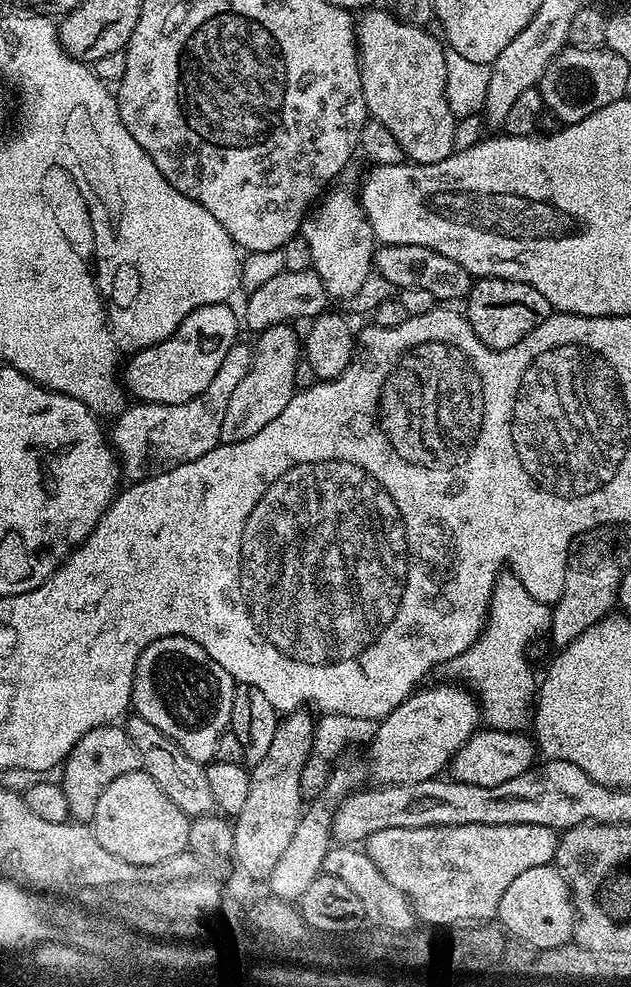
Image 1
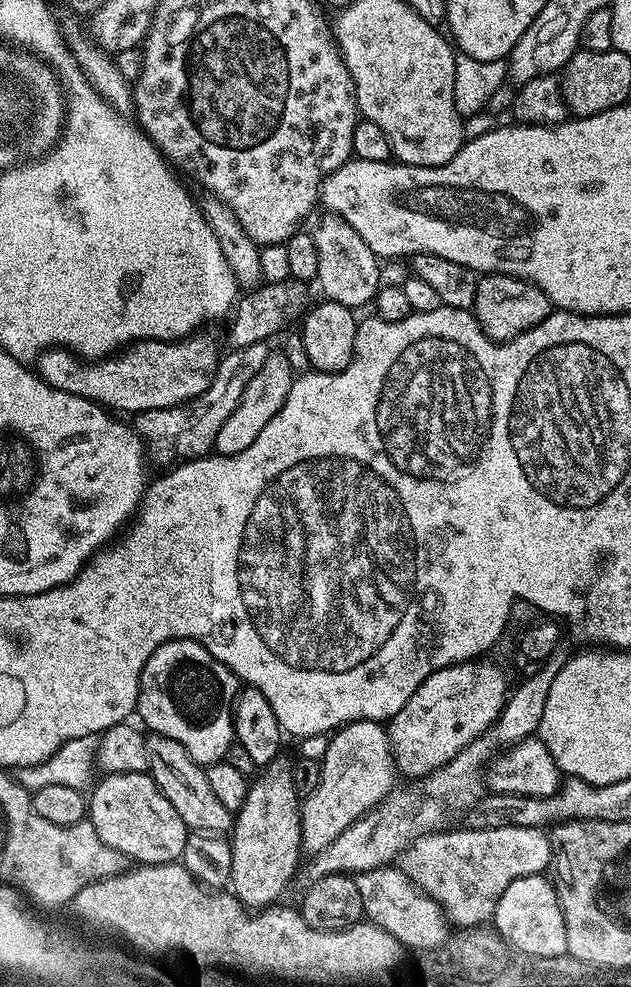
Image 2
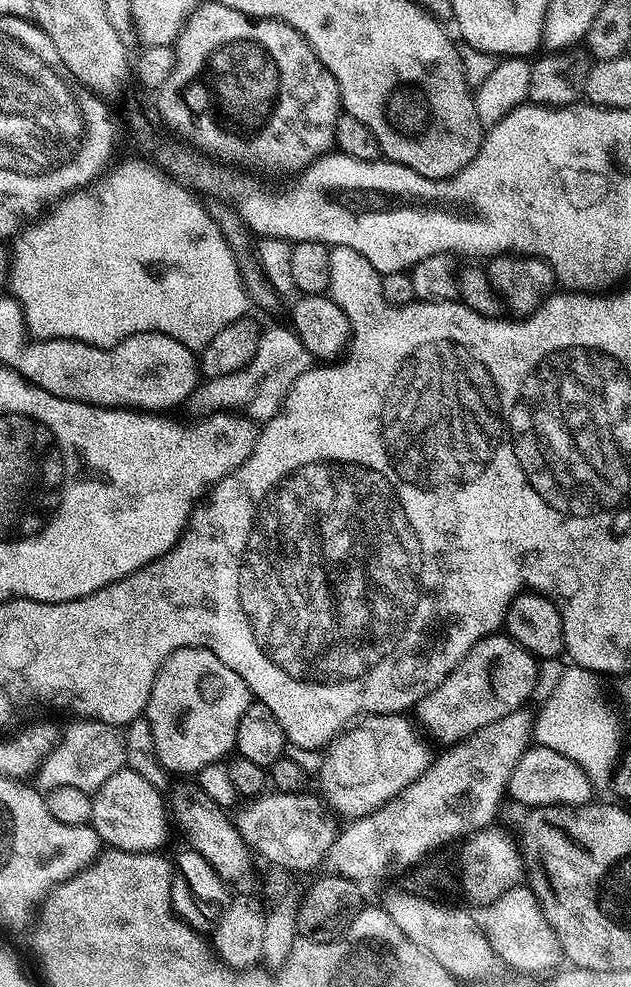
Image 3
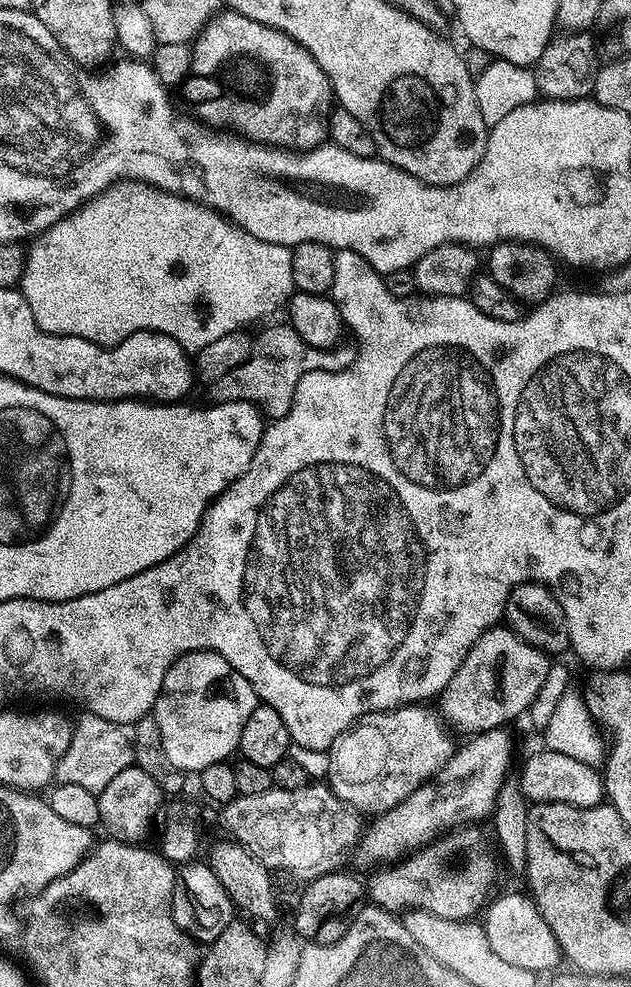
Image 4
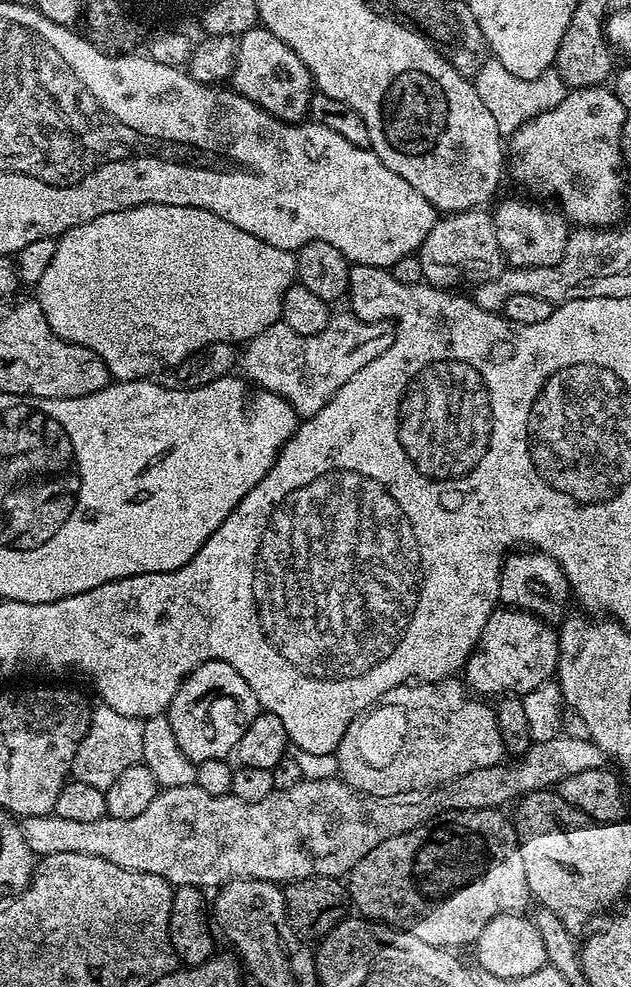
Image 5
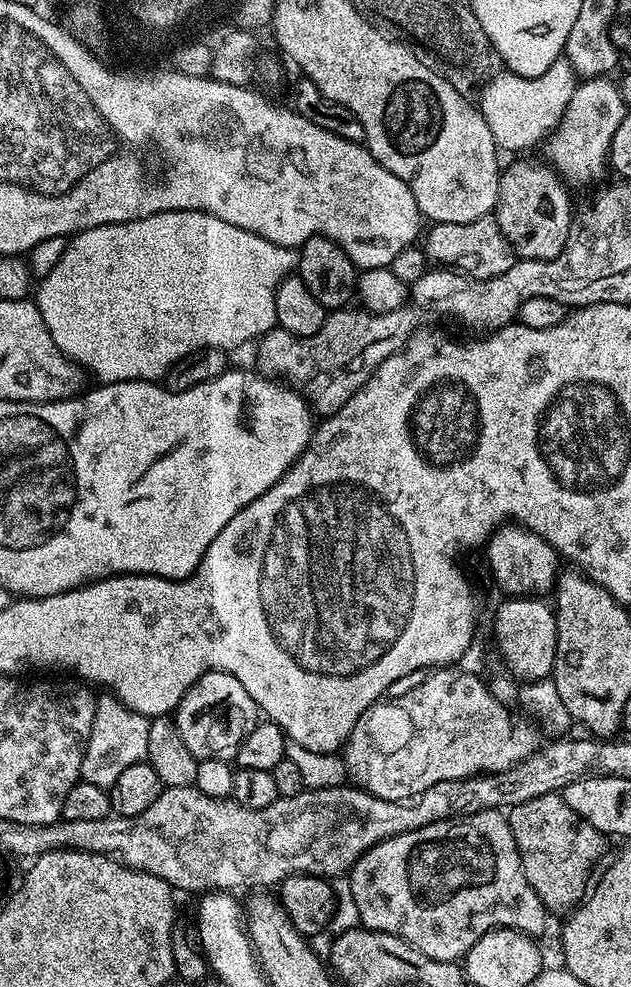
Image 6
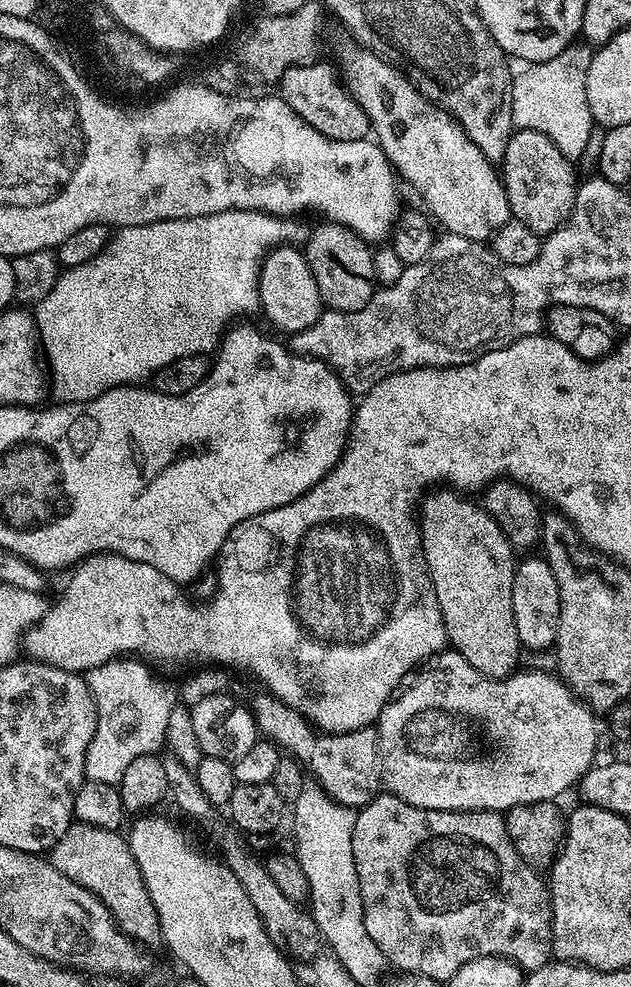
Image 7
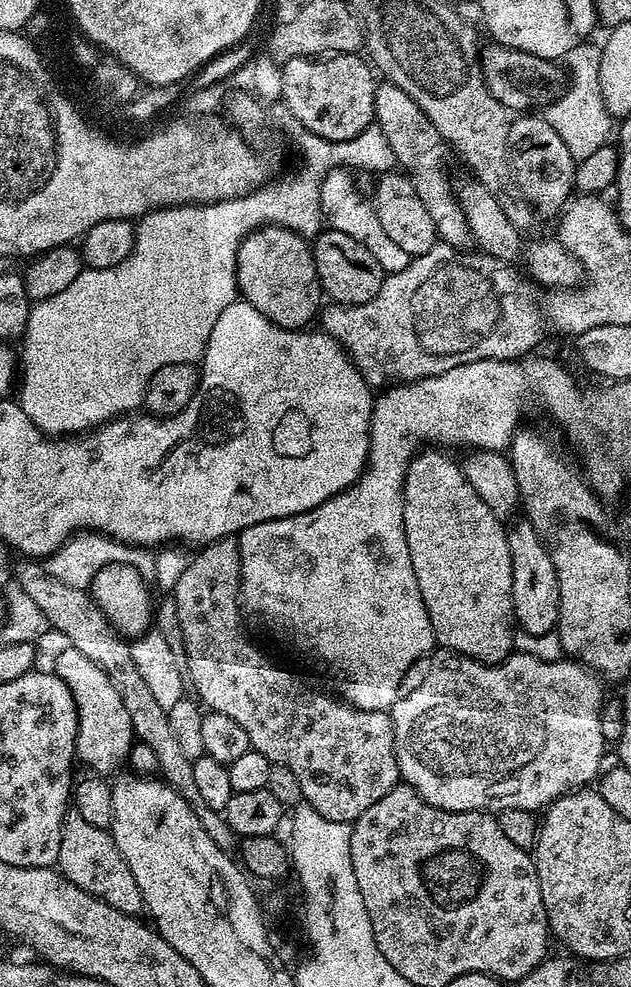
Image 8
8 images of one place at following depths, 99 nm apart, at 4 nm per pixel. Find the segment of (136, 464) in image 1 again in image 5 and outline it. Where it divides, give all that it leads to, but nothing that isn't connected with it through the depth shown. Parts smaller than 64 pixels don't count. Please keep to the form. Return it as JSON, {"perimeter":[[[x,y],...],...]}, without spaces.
{"perimeter":[[[348,310],[343,311],[340,313],[337,311],[333,315],[332,321],[326,326],[326,330],[322,330],[322,334],[313,336],[298,334],[294,330],[290,330],[290,326],[286,326],[283,322],[266,326],[266,330],[262,330],[262,334],[247,341],[245,348],[248,349],[242,352],[242,368],[244,364],[245,372],[243,375],[255,387],[264,388],[267,392],[281,396],[294,409],[297,417],[313,416],[318,410],[322,410],[322,406],[331,400],[334,393],[343,384],[350,382],[350,378],[354,378],[354,374],[358,374],[358,370],[362,370],[362,366],[370,366],[370,362],[374,362],[374,358],[386,354],[386,350],[392,345],[392,336],[388,334],[384,336],[385,325],[383,323],[373,322],[362,316],[353,316]]]}

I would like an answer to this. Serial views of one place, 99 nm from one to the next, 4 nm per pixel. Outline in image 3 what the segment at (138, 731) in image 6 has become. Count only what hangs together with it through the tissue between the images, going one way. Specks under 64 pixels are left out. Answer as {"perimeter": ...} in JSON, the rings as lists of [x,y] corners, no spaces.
{"perimeter":[[[77,719],[76,724],[66,727],[60,733],[60,740],[50,750],[50,754],[34,773],[35,787],[40,790],[51,790],[60,786],[74,786],[75,789],[95,794],[110,778],[110,774],[125,767],[124,737],[121,729],[115,724],[104,724],[101,720]]]}

